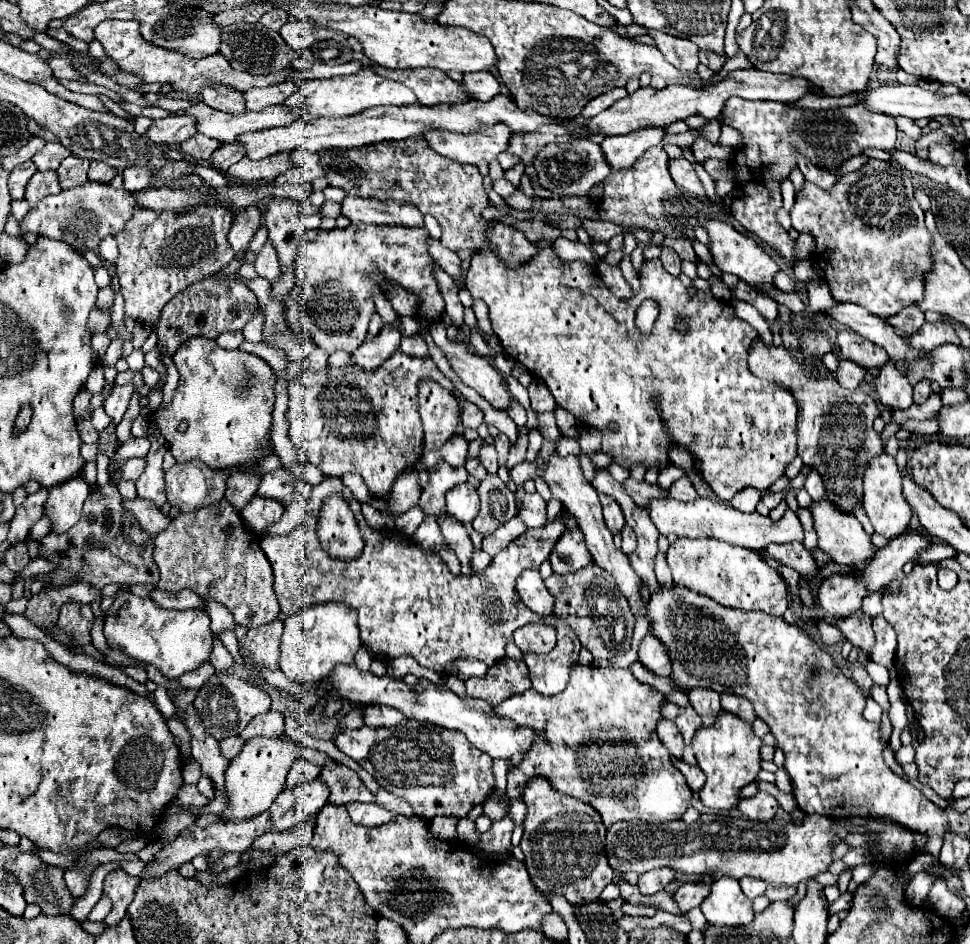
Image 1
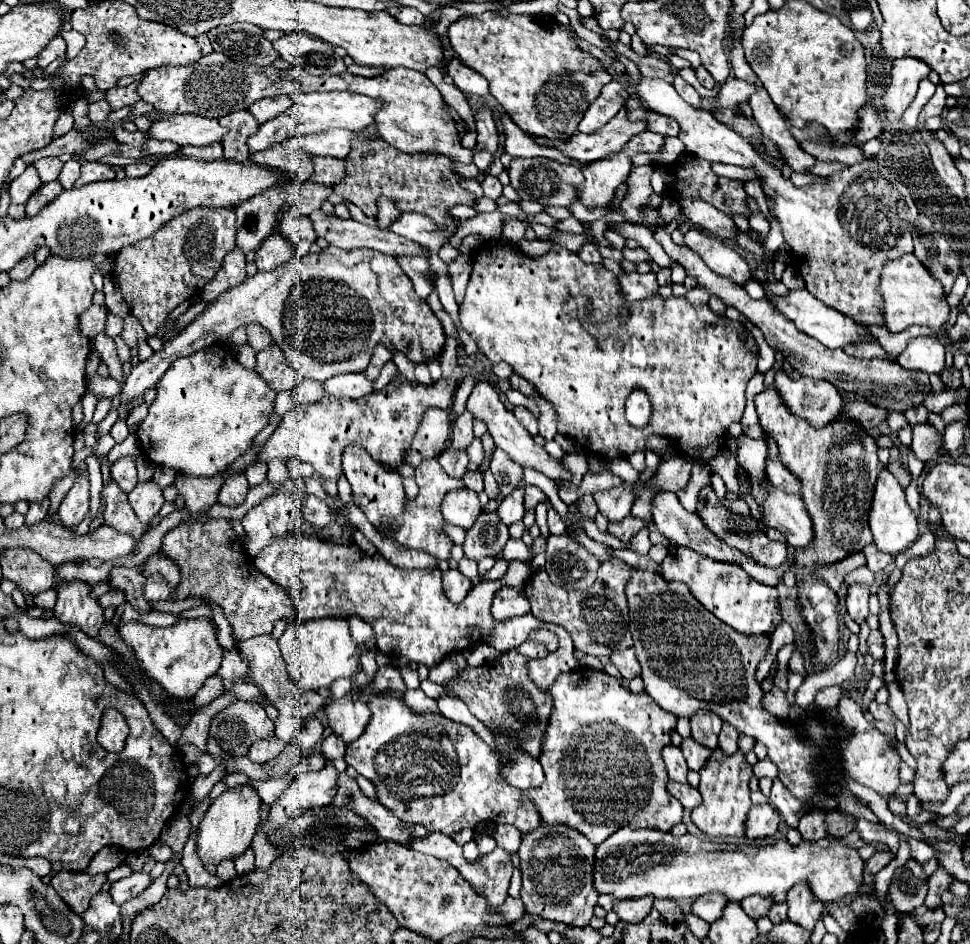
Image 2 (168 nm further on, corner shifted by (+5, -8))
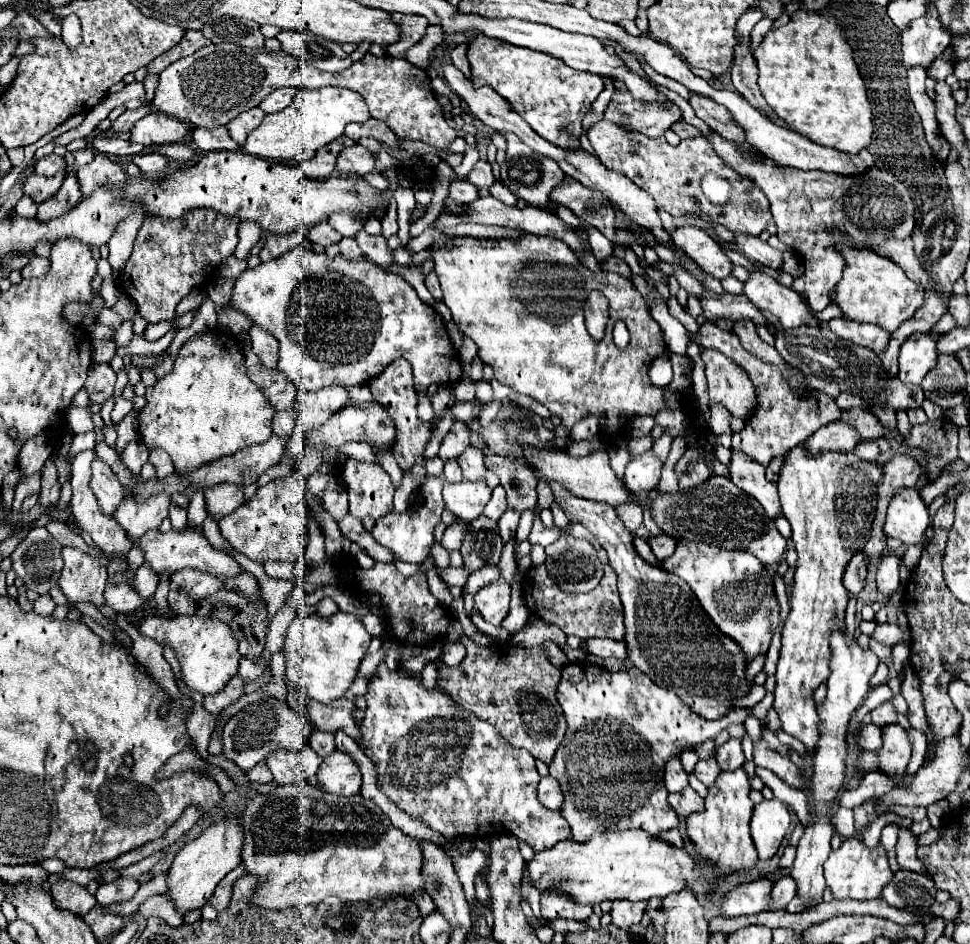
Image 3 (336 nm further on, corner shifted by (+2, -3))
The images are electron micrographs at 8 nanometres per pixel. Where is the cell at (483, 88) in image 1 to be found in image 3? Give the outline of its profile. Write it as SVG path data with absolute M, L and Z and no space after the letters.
M468 43L456 45L456 47L450 51L450 59L452 59L452 65L458 67L458 69L470 79L472 73L470 73L470 63L468 63L468 57L466 57L466 47L468 47Z

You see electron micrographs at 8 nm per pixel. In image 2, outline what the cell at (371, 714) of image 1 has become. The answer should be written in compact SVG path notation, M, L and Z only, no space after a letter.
M349 696L329 702L325 708L331 730L345 742L357 740L371 720L371 710L365 700L351 700Z

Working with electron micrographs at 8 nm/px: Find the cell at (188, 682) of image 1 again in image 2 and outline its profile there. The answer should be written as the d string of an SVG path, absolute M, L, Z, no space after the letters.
M211 676L203 682L203 686L197 690L197 694L193 696L193 704L199 704L199 706L205 706L209 704L211 700L215 700L217 696L223 694L223 682L219 676Z

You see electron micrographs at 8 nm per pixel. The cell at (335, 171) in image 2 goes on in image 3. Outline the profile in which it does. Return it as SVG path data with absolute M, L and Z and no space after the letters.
M352 145L346 151L338 155L336 171L340 173L354 173L354 175L368 175L374 171L374 157L372 153L362 145Z

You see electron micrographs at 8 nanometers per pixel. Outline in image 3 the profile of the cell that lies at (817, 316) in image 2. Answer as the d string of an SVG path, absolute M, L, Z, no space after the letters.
M750 271L748 279L744 281L744 295L758 309L770 311L774 317L778 317L784 329L796 329L802 325L808 327L820 325L816 317L810 315L808 305L796 291L782 287L776 279L772 279L764 271Z

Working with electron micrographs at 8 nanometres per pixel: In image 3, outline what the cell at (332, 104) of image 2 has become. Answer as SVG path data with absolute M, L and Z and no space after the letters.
M338 87L322 89L300 89L294 101L280 113L272 113L246 137L244 151L270 161L292 161L292 159L312 159L318 149L332 143L336 137L344 135L346 125L370 119L364 99L356 91L346 91Z

